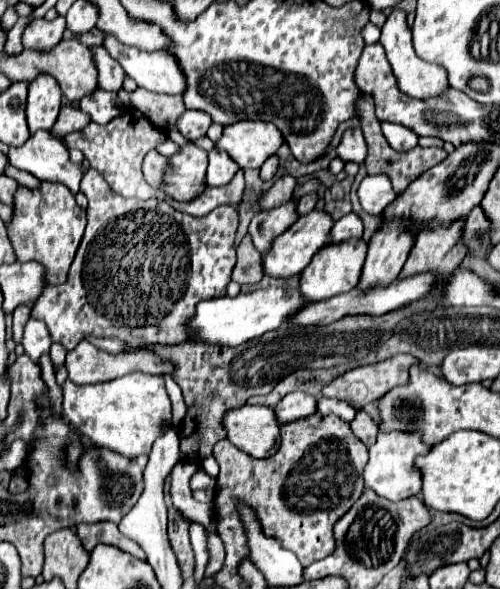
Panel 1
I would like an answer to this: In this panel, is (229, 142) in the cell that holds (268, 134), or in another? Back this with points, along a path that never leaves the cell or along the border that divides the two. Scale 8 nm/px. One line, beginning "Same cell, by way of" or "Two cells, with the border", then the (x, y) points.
Same cell, by way of (249, 138)

